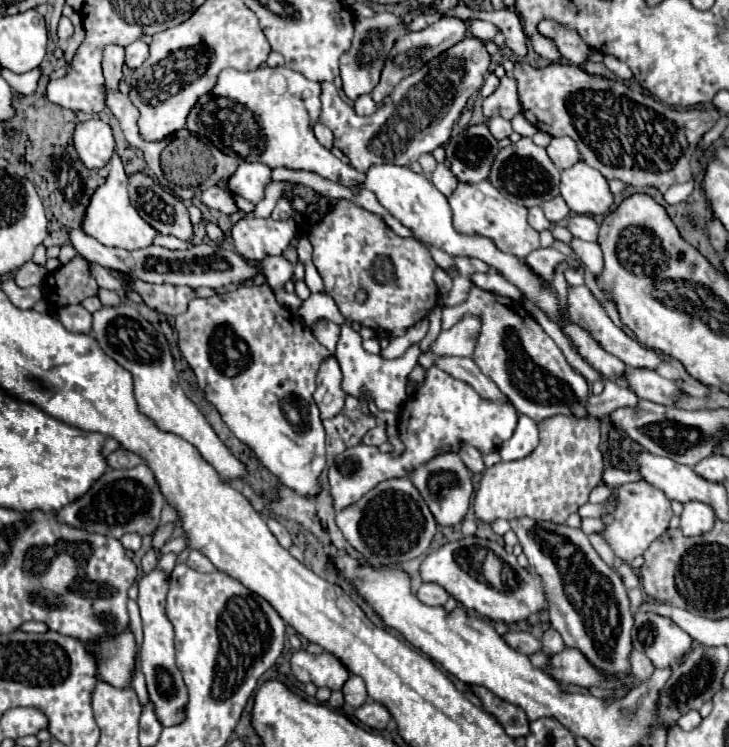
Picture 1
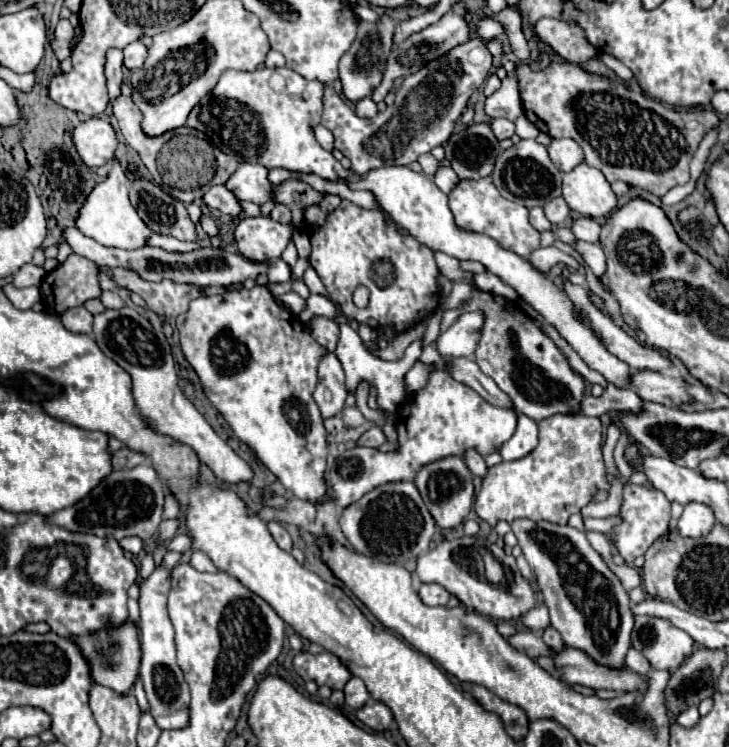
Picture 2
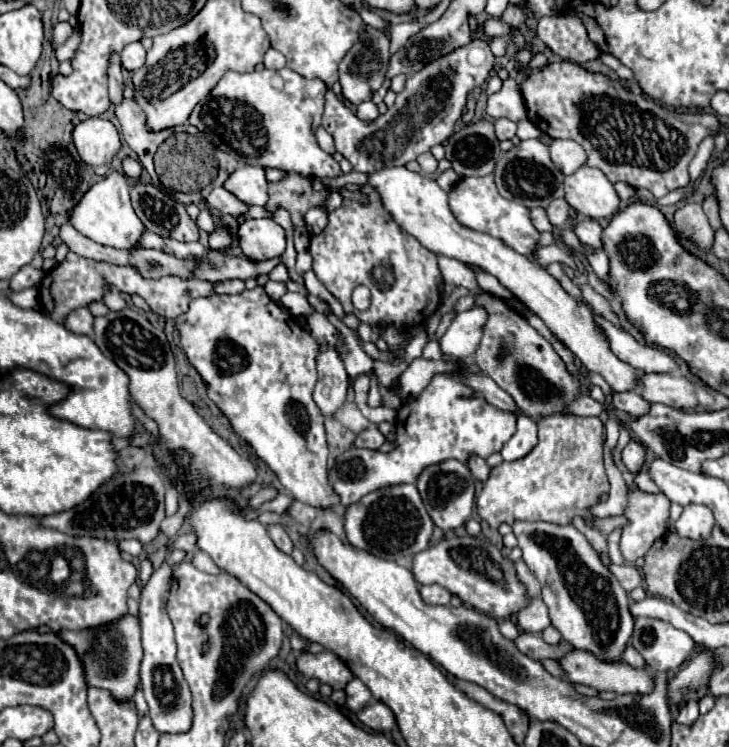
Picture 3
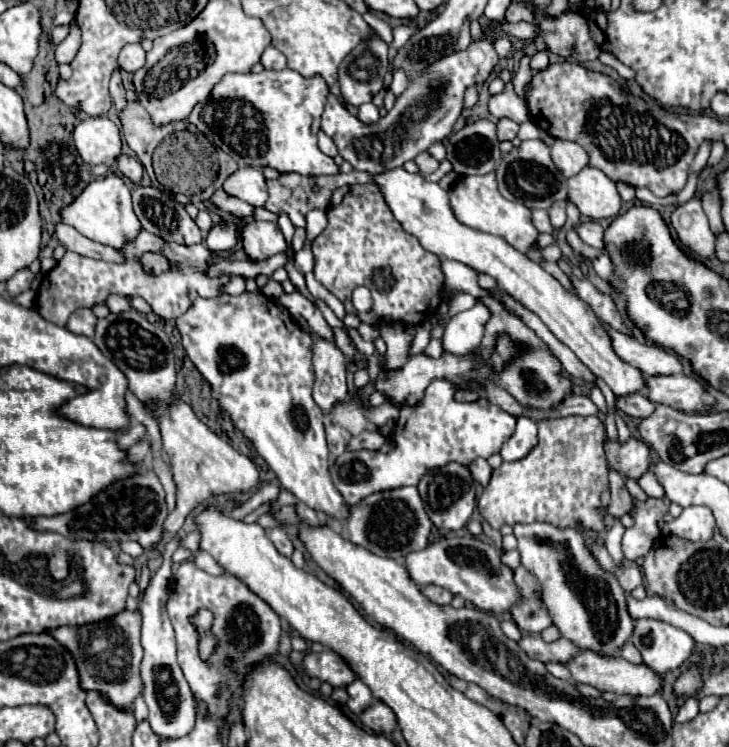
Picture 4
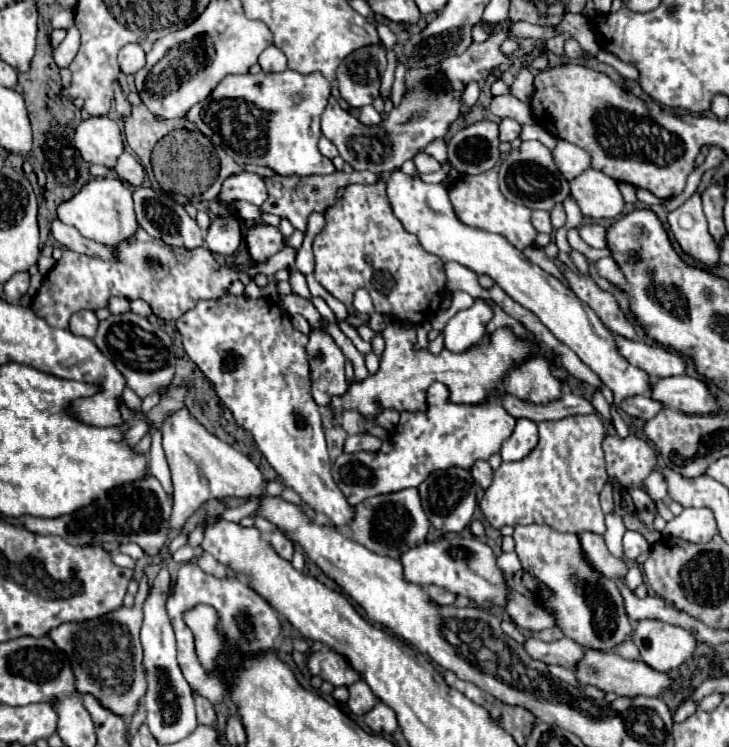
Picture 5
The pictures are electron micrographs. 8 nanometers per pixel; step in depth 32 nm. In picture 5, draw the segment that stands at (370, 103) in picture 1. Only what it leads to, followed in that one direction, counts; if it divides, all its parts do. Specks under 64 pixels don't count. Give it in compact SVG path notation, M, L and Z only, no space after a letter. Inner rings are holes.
M364 106L364 108L360 108L360 120L362 120L362 124L366 124L366 126L374 126L374 124L380 124L380 122L382 122L382 118L380 118L380 114L374 110L374 106Z

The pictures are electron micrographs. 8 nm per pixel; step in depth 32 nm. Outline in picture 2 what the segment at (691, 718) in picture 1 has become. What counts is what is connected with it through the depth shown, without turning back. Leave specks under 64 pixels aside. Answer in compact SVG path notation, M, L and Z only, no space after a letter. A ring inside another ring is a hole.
M686 708L686 712L682 712L682 716L676 718L676 722L684 728L692 728L696 722L700 720L700 714L698 714L698 708Z

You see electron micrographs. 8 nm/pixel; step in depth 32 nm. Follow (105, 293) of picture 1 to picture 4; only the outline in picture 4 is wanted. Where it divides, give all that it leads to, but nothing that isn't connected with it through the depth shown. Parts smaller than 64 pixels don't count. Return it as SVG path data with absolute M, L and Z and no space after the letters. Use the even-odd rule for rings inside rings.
M116 294L110 296L110 298L106 300L106 306L108 306L110 312L114 312L114 314L130 310L130 302L128 302L128 298L124 298L124 296L116 296Z

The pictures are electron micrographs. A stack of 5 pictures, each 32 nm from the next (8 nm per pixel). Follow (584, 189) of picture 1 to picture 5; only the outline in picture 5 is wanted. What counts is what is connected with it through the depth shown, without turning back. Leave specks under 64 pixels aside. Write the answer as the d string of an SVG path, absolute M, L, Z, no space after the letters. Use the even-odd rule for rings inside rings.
M594 168L570 182L570 194L576 198L582 214L594 220L616 218L624 210L618 182Z

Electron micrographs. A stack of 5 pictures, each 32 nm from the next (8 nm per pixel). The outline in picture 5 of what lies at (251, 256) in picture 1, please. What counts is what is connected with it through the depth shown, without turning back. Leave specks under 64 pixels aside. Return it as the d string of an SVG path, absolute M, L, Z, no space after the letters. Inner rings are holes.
M256 224L254 228L250 228L246 234L246 244L256 264L266 264L270 256L274 256L284 248L282 232L268 224Z

